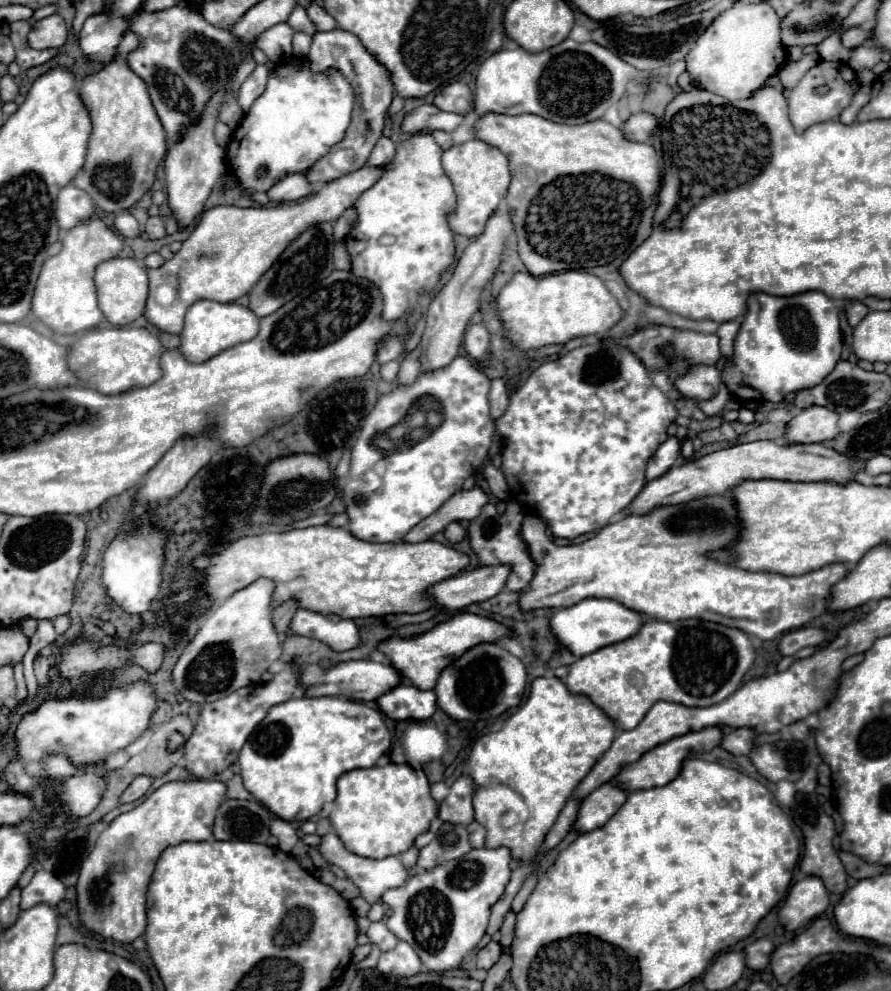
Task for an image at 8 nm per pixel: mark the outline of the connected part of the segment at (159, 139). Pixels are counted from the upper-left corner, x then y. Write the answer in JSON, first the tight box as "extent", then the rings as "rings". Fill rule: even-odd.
{"extent":[74,34,168,212],"rings":[[[126,34],[118,44],[116,56],[100,70],[82,80],[80,96],[92,116],[88,154],[74,184],[86,190],[98,208],[118,212],[132,208],[154,184],[156,168],[168,152],[164,126],[154,110],[146,82],[128,66],[128,54],[138,48],[138,36]]]}

